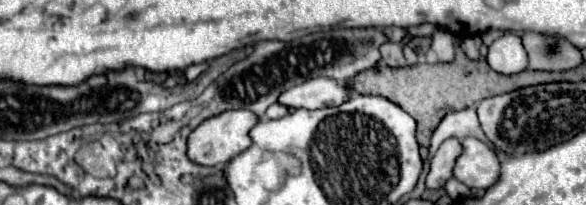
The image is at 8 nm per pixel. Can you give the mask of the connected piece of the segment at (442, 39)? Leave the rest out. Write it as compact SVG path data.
M436 29L432 33L432 49L438 61L452 61L454 59L454 35L446 29Z

